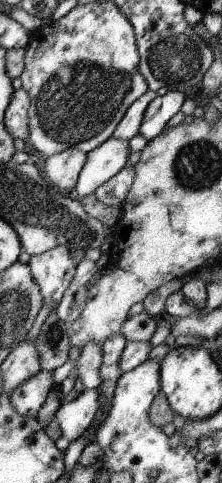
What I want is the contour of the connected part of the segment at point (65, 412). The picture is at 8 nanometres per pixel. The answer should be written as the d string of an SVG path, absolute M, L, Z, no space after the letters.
M84 389L76 398L58 407L53 417L68 442L81 438L98 410L96 389Z

